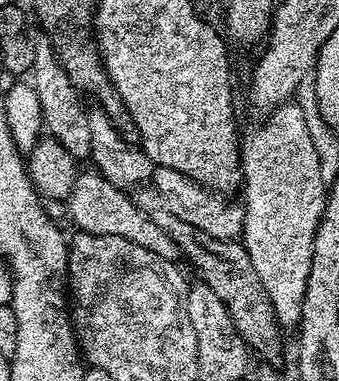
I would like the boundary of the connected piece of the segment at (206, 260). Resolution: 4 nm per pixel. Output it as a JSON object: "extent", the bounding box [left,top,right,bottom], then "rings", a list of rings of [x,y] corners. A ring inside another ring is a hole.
{"extent":[130,184,283,362],"rings":[[[150,184],[135,187],[130,194],[131,200],[138,209],[144,210],[146,214],[152,216],[156,224],[164,230],[174,242],[176,242],[179,251],[190,259],[190,264],[199,272],[201,283],[212,286],[212,290],[216,290],[216,294],[220,297],[220,302],[224,302],[224,306],[228,310],[228,314],[232,318],[232,322],[236,326],[236,330],[240,334],[240,338],[244,341],[247,349],[251,353],[257,354],[262,352],[261,359],[266,362],[278,362],[282,356],[282,335],[283,329],[280,327],[276,314],[272,310],[272,302],[268,298],[268,294],[264,290],[264,282],[260,282],[260,277],[256,274],[256,266],[252,266],[252,258],[248,258],[248,250],[238,240],[221,240],[214,238],[210,234],[206,234],[202,230],[198,230],[196,226],[184,222],[182,218],[177,218],[168,210],[168,206],[164,204],[157,187]]]}

